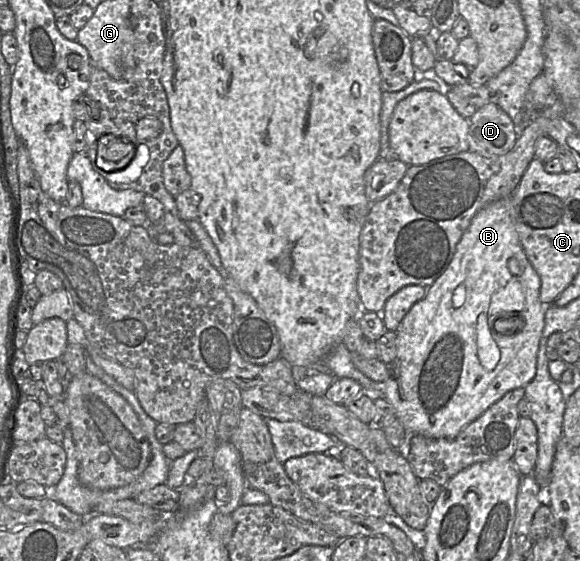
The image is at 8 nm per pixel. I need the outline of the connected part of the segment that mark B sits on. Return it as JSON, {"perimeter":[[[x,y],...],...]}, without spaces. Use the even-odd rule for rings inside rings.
{"perimeter":[[[506,197],[494,201],[480,211],[478,211],[472,218],[470,225],[463,233],[460,241],[458,242],[454,255],[447,266],[446,270],[427,288],[424,297],[416,302],[409,312],[404,316],[400,322],[398,328],[395,331],[396,334],[396,347],[397,353],[394,360],[388,365],[389,366],[389,376],[385,382],[382,384],[383,391],[385,393],[386,400],[391,403],[395,410],[397,419],[400,420],[405,430],[409,435],[419,434],[430,438],[455,438],[469,423],[478,418],[483,414],[491,405],[500,400],[507,392],[517,389],[524,388],[529,382],[532,381],[536,374],[537,370],[537,354],[539,349],[540,339],[542,337],[542,332],[545,324],[545,310],[546,305],[540,301],[541,280],[537,272],[534,270],[530,261],[528,260],[522,245],[519,240],[519,236],[515,230],[512,218],[511,218],[511,197]],[[511,259],[517,259],[520,268],[521,274],[513,276],[509,269],[508,263]],[[512,278],[517,278],[525,293],[525,304],[524,309],[521,312],[512,312],[512,313],[498,313],[496,315],[487,315],[491,296],[498,291],[500,288],[503,288],[509,280]],[[458,286],[464,286],[465,288],[465,300],[464,303],[455,308],[452,305],[452,295],[455,289]],[[520,315],[523,320],[523,327],[521,330],[511,334],[499,334],[494,328],[493,324],[496,319],[502,316],[517,316]]]}

